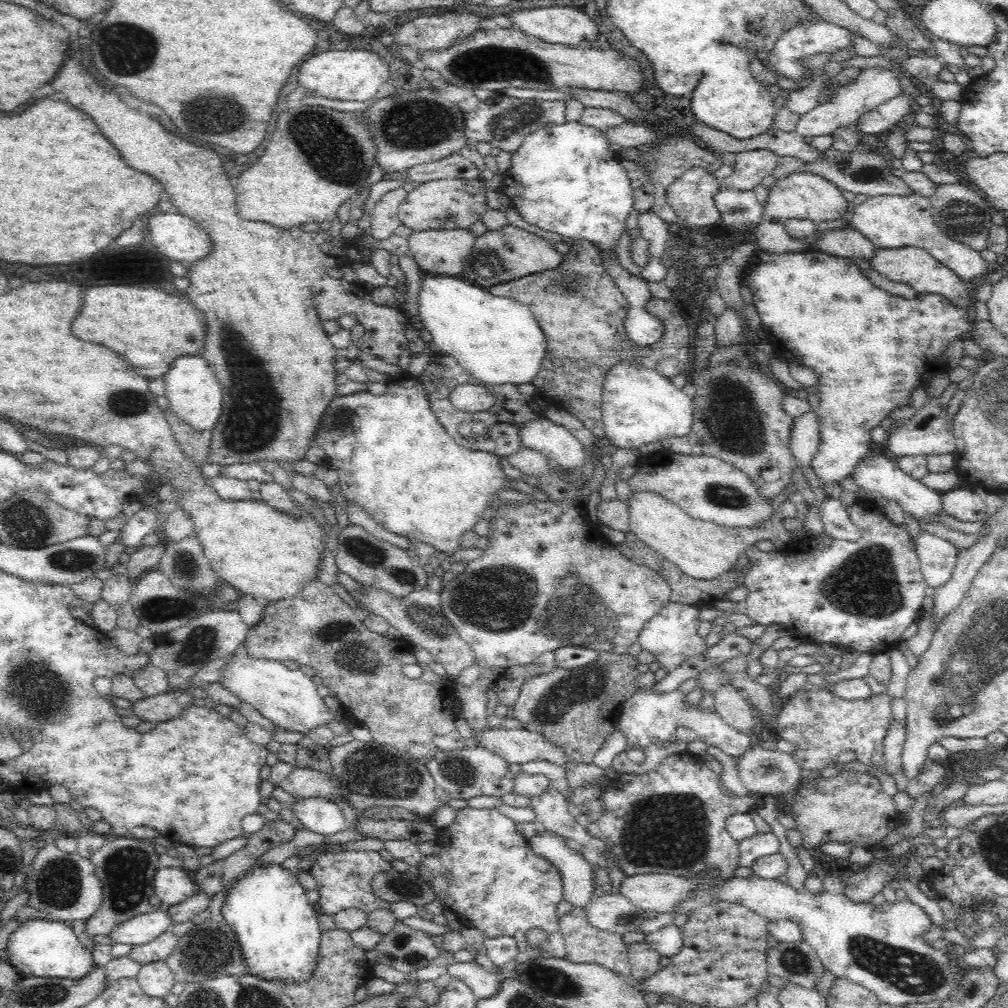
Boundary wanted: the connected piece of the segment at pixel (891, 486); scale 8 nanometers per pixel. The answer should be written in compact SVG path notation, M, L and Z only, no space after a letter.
M868 452L864 458L860 458L860 462L854 466L852 472L850 477L860 489L872 491L875 494L884 495L888 500L896 501L902 508L902 512L912 514L917 519L928 516L930 520L935 520L934 514L943 510L941 492L928 488L922 484L921 480L912 478L897 467L894 459L887 458L882 453Z

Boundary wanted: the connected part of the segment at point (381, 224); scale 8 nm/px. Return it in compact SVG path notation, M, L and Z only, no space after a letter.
M398 187L394 188L394 190L388 190L376 202L376 205L372 208L372 214L370 214L370 222L372 223L370 235L372 237L384 240L395 234L394 231L402 225L398 206L406 196L406 190Z

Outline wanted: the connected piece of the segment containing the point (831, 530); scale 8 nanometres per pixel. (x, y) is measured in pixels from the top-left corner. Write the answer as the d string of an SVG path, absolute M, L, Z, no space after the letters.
M826 497L819 507L819 516L828 536L850 542L856 542L860 538L861 530L850 520L840 499Z

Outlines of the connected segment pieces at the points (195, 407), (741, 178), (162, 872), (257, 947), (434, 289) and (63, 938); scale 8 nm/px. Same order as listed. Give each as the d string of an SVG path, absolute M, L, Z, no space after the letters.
M183 355L170 364L168 372L162 376L165 382L165 396L170 401L176 416L196 430L211 431L222 410L223 392L208 361L201 355Z
M767 148L736 152L736 163L730 176L722 180L722 185L734 190L752 190L760 184L764 176L775 169L778 155Z
M161 865L154 874L152 886L160 900L170 906L185 901L188 896L199 890L190 873L184 868Z
M281 864L253 865L226 890L221 913L238 937L248 972L266 980L302 982L314 973L321 930L306 889Z
M426 276L418 291L418 311L423 326L432 334L431 345L438 353L454 357L460 366L484 384L528 384L538 374L546 355L546 340L532 312L512 298L492 294L460 276Z
M52 918L20 922L9 935L2 958L12 964L22 977L82 978L96 966L92 953L78 941L70 923Z

